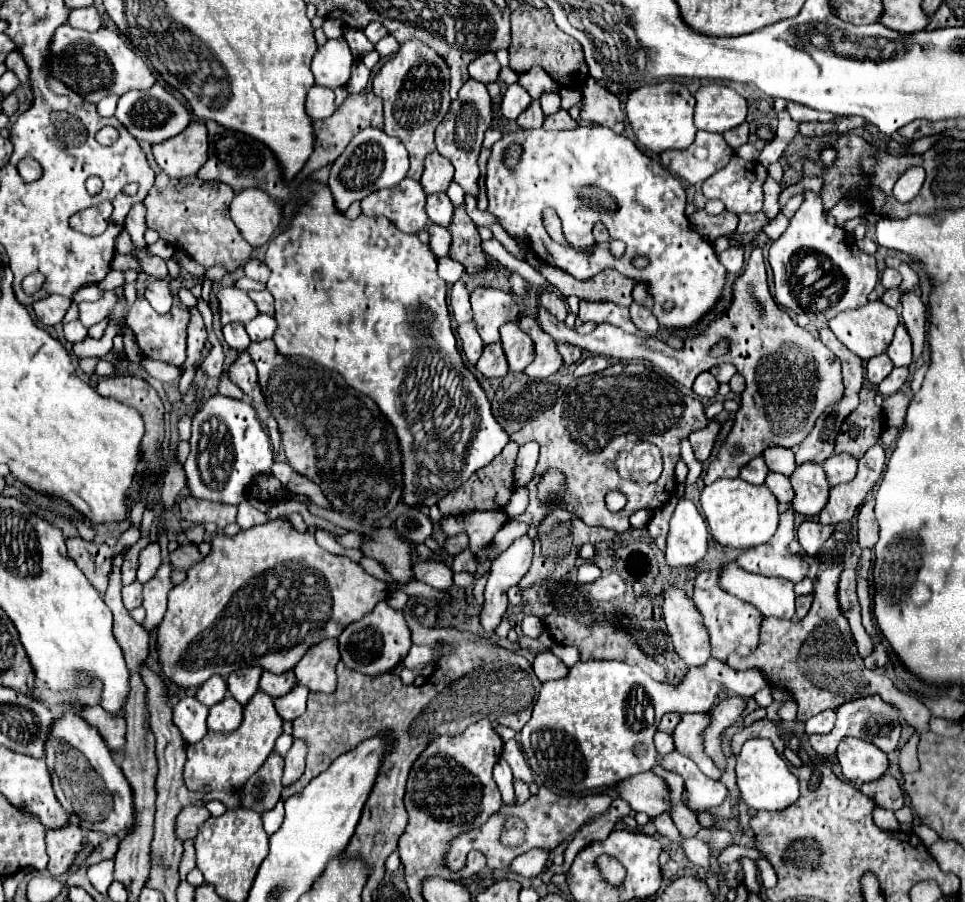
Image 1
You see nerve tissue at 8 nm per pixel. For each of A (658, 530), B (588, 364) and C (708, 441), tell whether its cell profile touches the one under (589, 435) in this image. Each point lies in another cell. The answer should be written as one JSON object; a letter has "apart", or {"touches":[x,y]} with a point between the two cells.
{"A":{"touches":[666,503]},"B":{"touches":[594,373]},"C":{"touches":[698,430]}}

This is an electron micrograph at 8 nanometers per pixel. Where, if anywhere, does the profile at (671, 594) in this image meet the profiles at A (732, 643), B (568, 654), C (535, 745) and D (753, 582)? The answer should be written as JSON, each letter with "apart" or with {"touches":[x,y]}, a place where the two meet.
{"A":{"touches":[703,625]},"B":"apart","C":{"touches":[699,665]},"D":"apart"}

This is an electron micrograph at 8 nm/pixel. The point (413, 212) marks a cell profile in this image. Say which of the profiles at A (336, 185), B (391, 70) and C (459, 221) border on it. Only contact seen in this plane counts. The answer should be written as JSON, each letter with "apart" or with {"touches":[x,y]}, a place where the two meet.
{"A":{"touches":[384,188]},"B":{"touches":[412,178]},"C":"apart"}

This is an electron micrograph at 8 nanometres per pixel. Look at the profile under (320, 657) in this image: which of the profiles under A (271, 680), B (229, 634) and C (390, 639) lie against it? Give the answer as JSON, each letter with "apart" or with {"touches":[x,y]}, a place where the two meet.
{"A":{"touches":[295,676]},"B":{"touches":[311,646]},"C":{"touches":[338,649]}}

